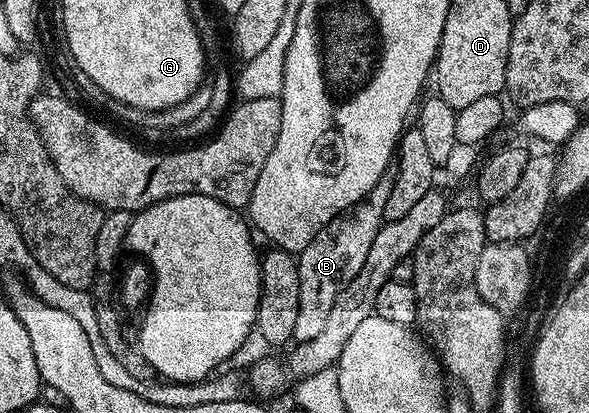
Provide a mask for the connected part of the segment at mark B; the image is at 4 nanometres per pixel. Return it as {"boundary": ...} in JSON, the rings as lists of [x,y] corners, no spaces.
{"boundary":[[[392,175],[386,176],[357,204],[352,204],[346,212],[341,212],[319,235],[297,256],[299,270],[299,319],[295,322],[293,340],[300,342],[316,338],[327,326],[331,310],[341,297],[341,291],[348,286],[351,278],[363,270],[371,242],[379,234],[381,225],[386,223],[387,198],[393,185]]]}

